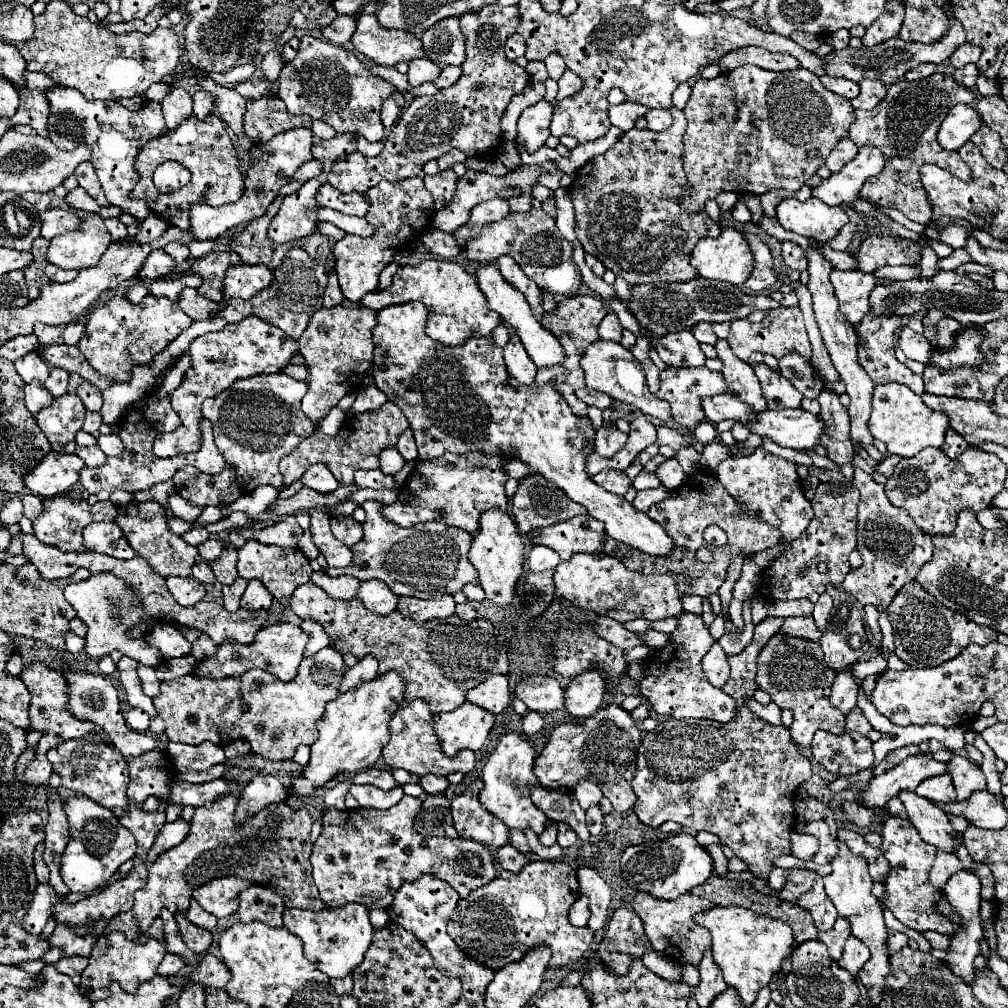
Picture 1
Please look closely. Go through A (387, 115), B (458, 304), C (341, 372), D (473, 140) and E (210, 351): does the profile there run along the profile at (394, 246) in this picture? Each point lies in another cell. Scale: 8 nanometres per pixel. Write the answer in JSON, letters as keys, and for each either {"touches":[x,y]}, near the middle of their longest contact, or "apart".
{"A":"apart","B":{"touches":[366,294]},"C":{"touches":[352,302]},"D":{"touches":[393,182]},"E":"apart"}

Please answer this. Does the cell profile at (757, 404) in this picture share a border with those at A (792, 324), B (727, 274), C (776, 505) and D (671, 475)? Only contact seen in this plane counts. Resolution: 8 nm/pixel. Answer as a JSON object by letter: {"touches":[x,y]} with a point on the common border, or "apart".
{"A":{"touches":[734,353]},"B":"apart","C":"apart","D":"apart"}

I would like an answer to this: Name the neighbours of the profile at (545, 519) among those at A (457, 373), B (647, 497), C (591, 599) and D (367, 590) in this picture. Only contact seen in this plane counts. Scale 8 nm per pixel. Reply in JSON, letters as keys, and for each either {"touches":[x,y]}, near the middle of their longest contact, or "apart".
{"A":{"touches":[560,489]},"B":"apart","C":"apart","D":"apart"}

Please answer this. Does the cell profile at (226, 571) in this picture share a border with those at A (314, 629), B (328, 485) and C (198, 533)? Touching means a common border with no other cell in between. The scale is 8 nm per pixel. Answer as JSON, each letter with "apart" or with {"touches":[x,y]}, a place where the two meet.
{"A":"apart","B":"apart","C":"apart"}

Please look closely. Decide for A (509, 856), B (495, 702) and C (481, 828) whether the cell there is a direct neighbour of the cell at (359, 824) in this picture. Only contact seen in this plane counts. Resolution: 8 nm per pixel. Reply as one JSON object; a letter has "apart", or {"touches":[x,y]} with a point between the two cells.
{"A":{"touches":[495,862]},"B":"apart","C":{"touches":[473,840]}}

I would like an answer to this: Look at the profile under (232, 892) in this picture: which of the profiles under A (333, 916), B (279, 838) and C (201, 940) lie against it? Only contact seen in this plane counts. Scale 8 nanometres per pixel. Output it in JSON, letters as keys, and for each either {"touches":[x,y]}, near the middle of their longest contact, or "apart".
{"A":"apart","B":{"touches":[221,877]},"C":"apart"}

